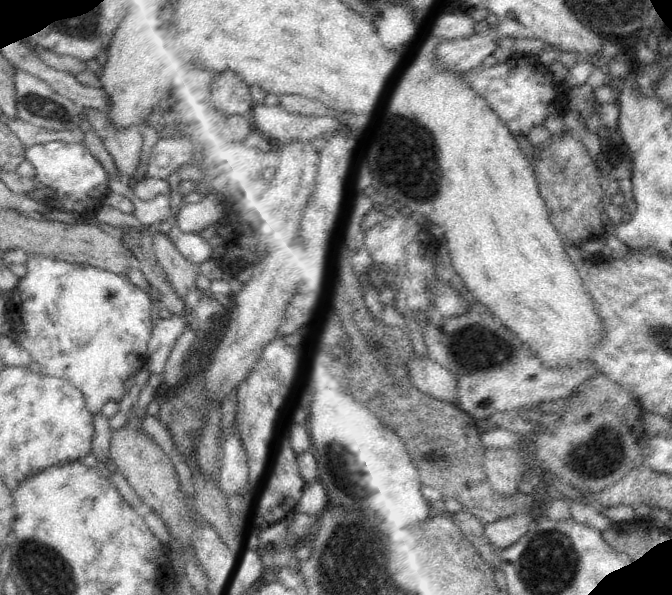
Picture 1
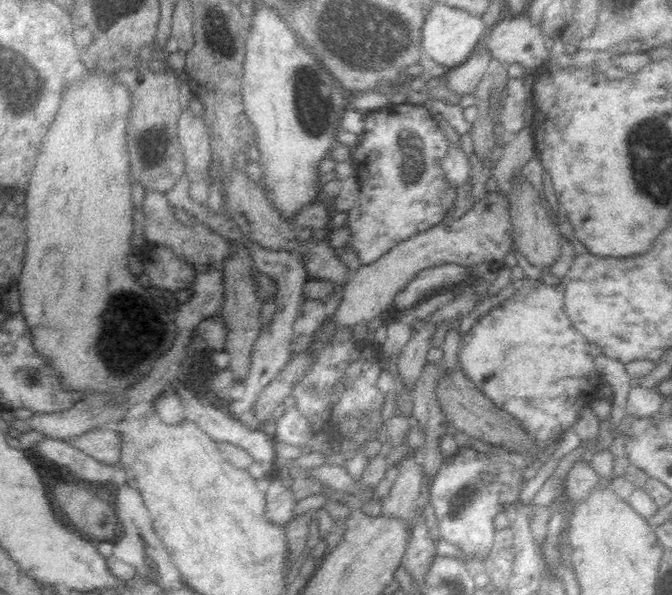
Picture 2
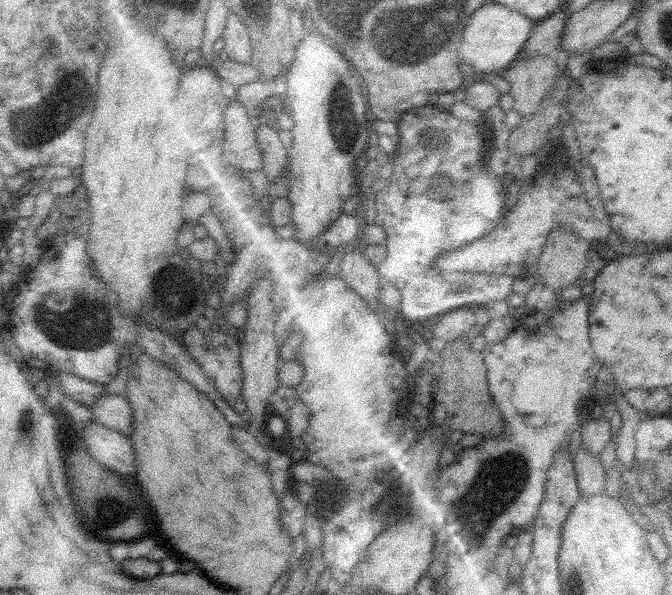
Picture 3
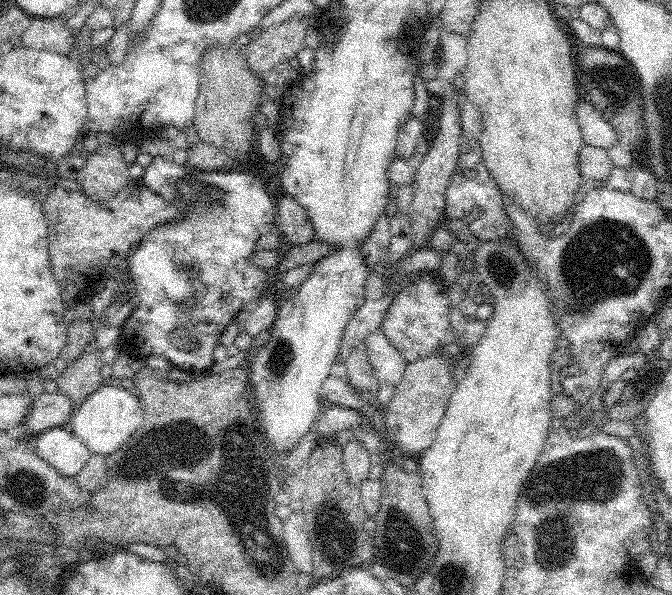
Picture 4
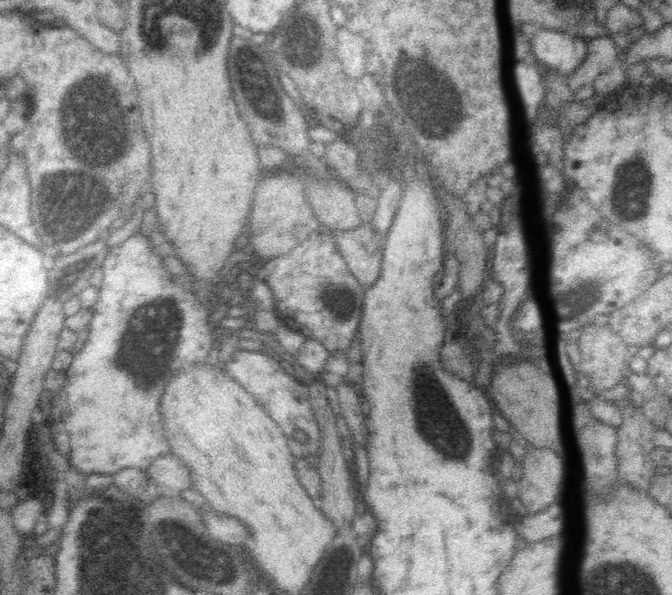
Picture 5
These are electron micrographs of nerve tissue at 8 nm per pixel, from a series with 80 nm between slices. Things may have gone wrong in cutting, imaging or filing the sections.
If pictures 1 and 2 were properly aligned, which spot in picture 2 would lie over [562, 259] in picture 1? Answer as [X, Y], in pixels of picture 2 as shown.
[35, 206]

